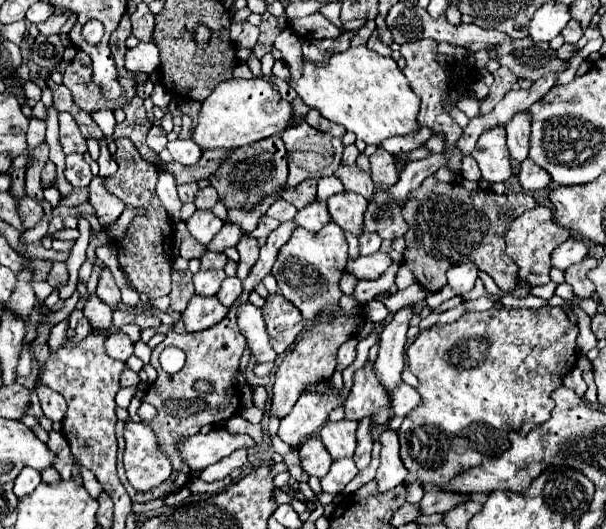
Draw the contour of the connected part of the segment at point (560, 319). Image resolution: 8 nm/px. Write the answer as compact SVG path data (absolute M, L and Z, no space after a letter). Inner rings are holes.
M543 306L539 310L511 310L511 308L491 308L487 312L467 312L463 314L457 322L453 324L435 324L427 330L423 330L413 344L407 348L407 358L409 358L409 370L417 376L419 384L417 384L417 392L421 396L421 404L409 412L409 416L405 416L401 428L399 428L399 442L401 442L401 460L405 464L405 468L411 472L411 476L415 476L423 486L425 484L437 484L437 486L445 486L449 484L449 480L453 476L457 476L461 470L465 468L473 468L477 464L481 464L483 458L493 458L499 456L501 452L505 452L509 448L509 438L507 434L511 430L521 430L521 432L529 432L533 426L543 424L553 410L553 400L549 398L551 392L561 386L563 376L573 370L575 362L577 362L577 350L575 350L575 340L577 340L577 326L573 326L567 318L567 312L563 308L553 308L553 306Z

